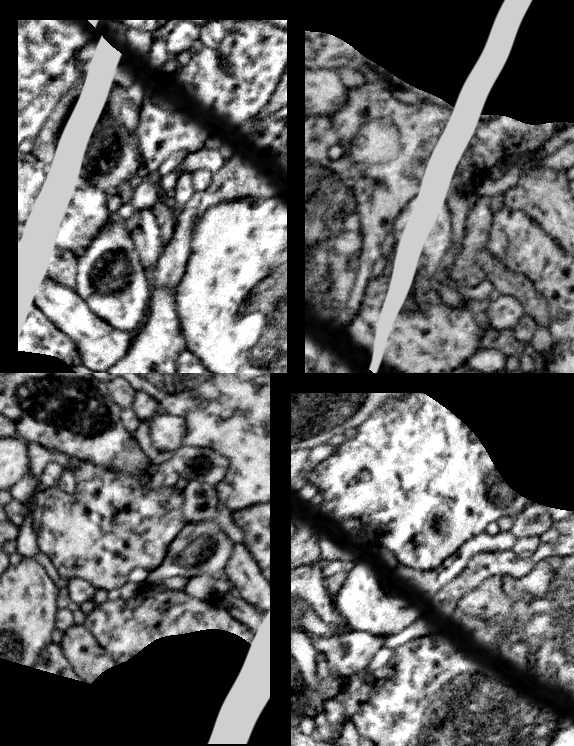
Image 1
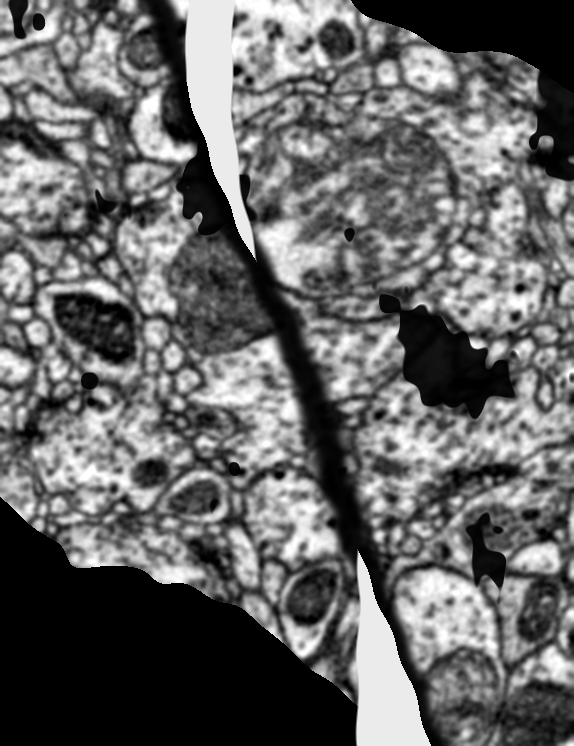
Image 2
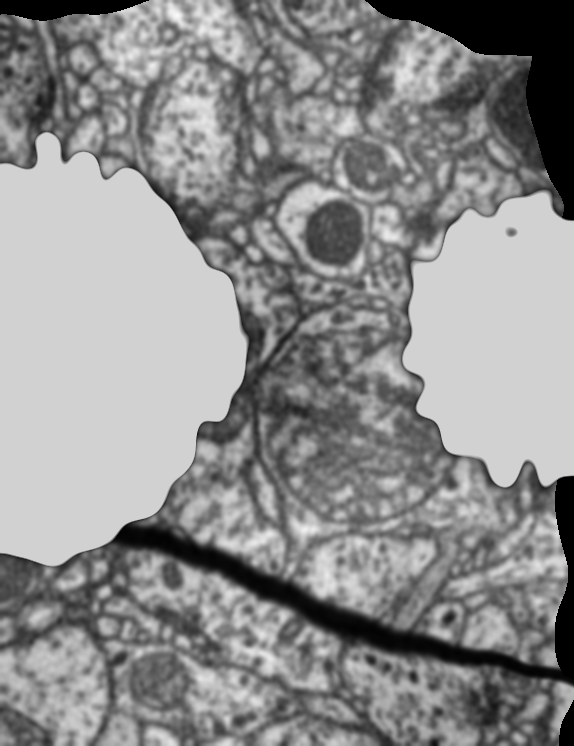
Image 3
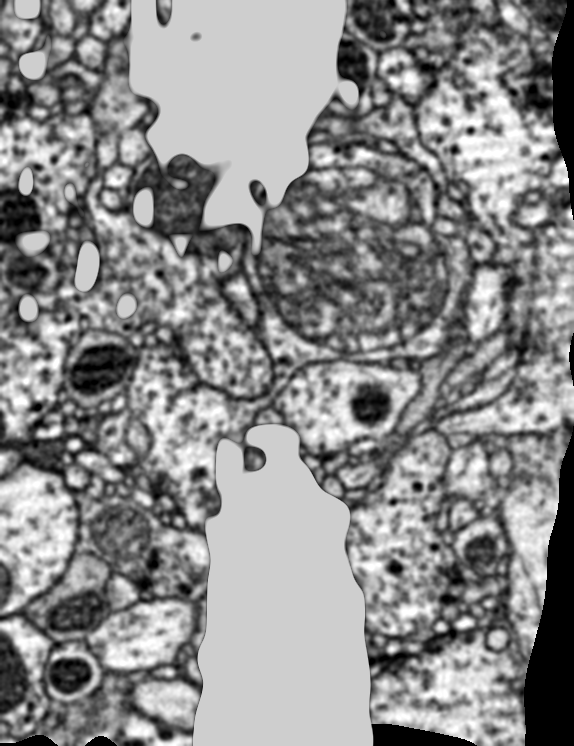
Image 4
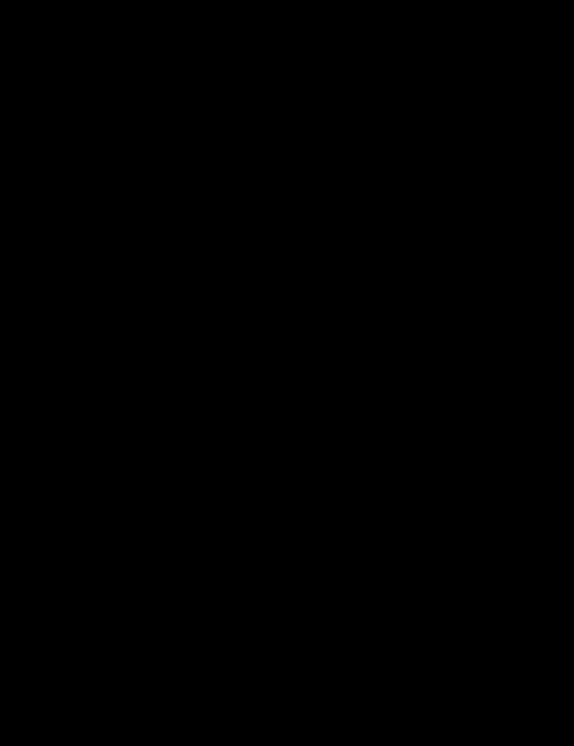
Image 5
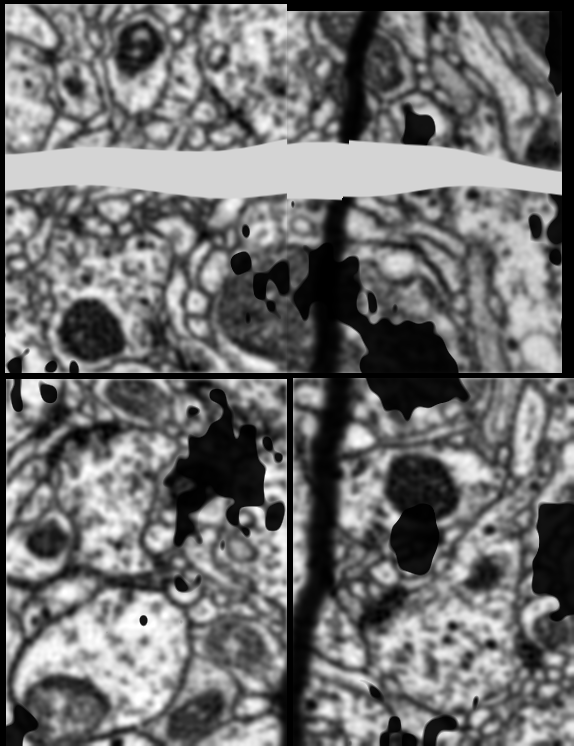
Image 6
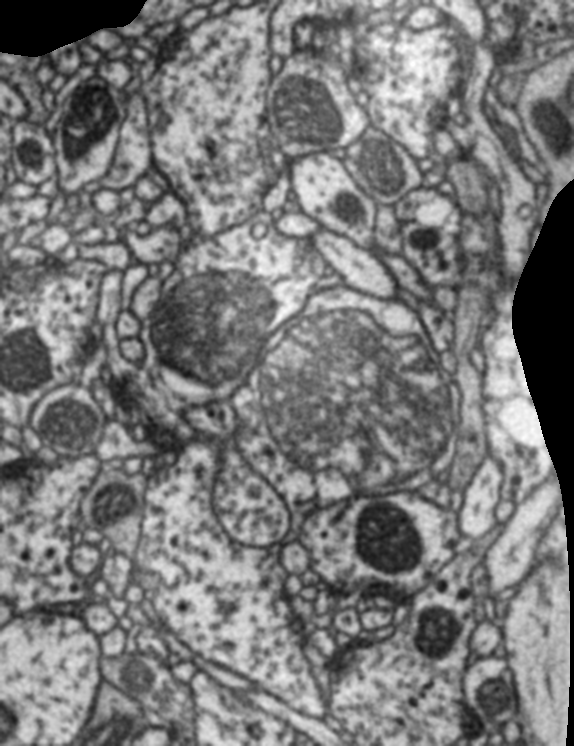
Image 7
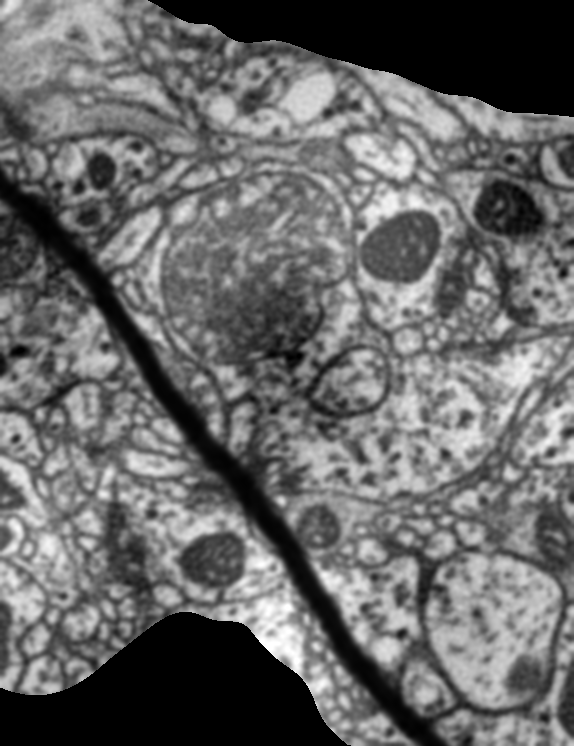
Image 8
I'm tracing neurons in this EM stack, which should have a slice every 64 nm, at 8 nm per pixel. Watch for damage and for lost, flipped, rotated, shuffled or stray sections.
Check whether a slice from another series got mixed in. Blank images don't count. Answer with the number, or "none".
none

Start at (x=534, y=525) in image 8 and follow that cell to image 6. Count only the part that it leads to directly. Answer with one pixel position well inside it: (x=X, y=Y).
(x=207, y=691)

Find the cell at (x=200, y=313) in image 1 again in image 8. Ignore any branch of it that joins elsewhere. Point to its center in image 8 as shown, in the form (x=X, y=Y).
(x=492, y=619)

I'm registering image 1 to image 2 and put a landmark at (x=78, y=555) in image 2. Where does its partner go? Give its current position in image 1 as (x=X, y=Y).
(x=108, y=634)

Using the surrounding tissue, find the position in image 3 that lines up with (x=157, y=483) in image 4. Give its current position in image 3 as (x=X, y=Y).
(x=194, y=622)

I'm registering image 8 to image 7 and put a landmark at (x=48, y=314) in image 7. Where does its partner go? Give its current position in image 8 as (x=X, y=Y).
(x=166, y=533)

